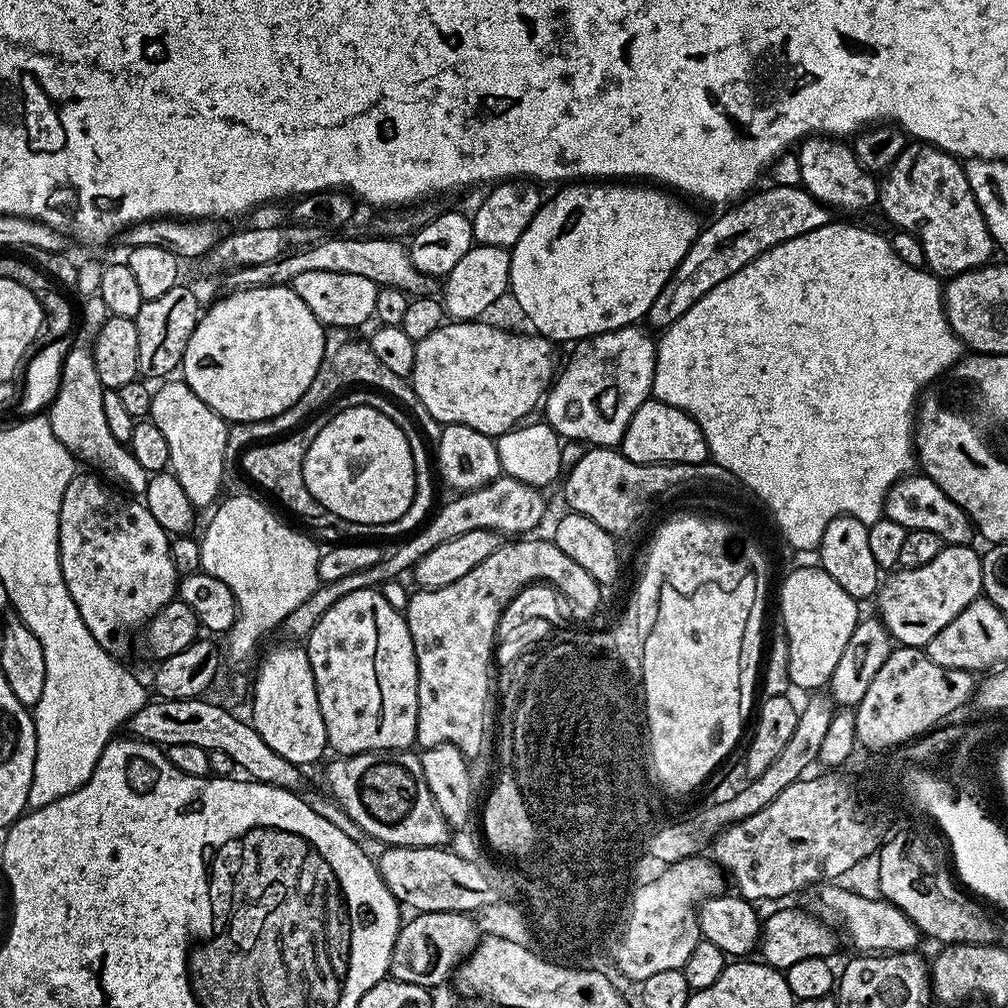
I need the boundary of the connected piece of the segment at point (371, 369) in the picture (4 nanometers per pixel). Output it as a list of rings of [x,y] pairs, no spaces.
[[[328,328],[324,333],[322,362],[318,366],[318,374],[314,374],[314,382],[310,382],[310,390],[306,390],[306,394],[302,394],[302,398],[298,398],[298,402],[294,402],[294,406],[290,406],[290,410],[282,410],[282,414],[278,414],[274,418],[249,424],[233,423],[228,430],[229,453],[243,453],[251,445],[271,441],[281,434],[287,434],[299,428],[305,420],[315,416],[317,412],[328,406],[324,404],[330,403],[343,388],[348,388],[351,384],[373,384],[378,391],[393,396],[398,403],[404,404],[405,410],[420,423],[420,428],[429,436],[429,438],[427,437],[429,441],[439,441],[444,425],[437,422],[434,414],[430,414],[430,410],[426,410],[422,398],[418,398],[411,383],[405,377],[394,374],[394,370],[389,370],[378,359],[378,354],[374,354],[371,343],[367,339],[359,340],[356,335],[357,333],[350,328]]]

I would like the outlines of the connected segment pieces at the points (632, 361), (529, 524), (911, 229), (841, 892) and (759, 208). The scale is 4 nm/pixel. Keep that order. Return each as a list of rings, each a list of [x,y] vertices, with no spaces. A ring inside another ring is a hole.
[[[629,326],[575,341],[573,348],[576,349],[573,350],[568,365],[559,369],[542,404],[542,412],[548,415],[544,415],[547,423],[551,424],[559,437],[565,441],[577,440],[578,443],[584,444],[580,446],[616,448],[619,445],[626,434],[626,426],[630,426],[630,418],[634,418],[634,410],[638,410],[638,406],[645,404],[652,396],[657,341],[651,340],[647,336],[649,333],[641,328]]]
[[[505,475],[492,480],[485,487],[455,495],[454,499],[440,510],[438,508],[433,518],[419,531],[418,536],[428,540],[422,546],[423,551],[429,552],[442,542],[461,537],[472,530],[490,529],[498,534],[506,532],[508,536],[531,533],[528,531],[543,520],[546,512],[546,500],[543,495],[543,491]]]
[[[912,142],[902,150],[894,166],[883,173],[878,184],[879,211],[884,211],[889,222],[896,224],[892,226],[899,231],[914,234],[921,240],[925,265],[944,278],[951,278],[959,272],[968,272],[972,268],[983,268],[993,259],[994,241],[988,233],[984,215],[970,190],[970,182],[964,170],[965,165],[948,152],[935,148],[932,144]]]
[[[824,886],[820,892],[820,912],[829,925],[837,929],[844,928],[846,935],[860,954],[895,954],[898,952],[915,952],[921,946],[922,933],[918,926],[898,910],[889,900],[875,895],[863,896],[860,892],[851,892],[840,886]],[[876,899],[876,900],[875,900]],[[837,924],[837,925],[836,925]],[[840,927],[840,928],[839,928]]]
[[[793,184],[761,187],[743,200],[725,207],[721,211],[724,213],[709,228],[708,225],[701,227],[686,258],[682,258],[680,265],[672,271],[672,277],[666,282],[662,294],[654,298],[654,306],[650,306],[646,317],[647,327],[657,330],[668,328],[678,322],[678,318],[682,318],[682,314],[686,314],[694,302],[698,302],[698,298],[710,294],[710,290],[714,290],[718,282],[726,282],[730,274],[738,274],[738,270],[754,262],[758,254],[790,238],[798,238],[798,234],[810,234],[810,230],[818,230],[818,226],[829,223],[829,209],[819,204],[804,187]]]

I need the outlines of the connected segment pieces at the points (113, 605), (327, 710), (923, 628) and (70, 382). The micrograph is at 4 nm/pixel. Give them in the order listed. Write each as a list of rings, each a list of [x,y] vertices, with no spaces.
[[[81,475],[79,479],[73,478],[66,486],[66,494],[62,498],[62,506],[60,507],[60,569],[62,570],[62,578],[66,578],[66,586],[70,590],[70,598],[74,598],[74,606],[78,606],[78,614],[82,614],[82,622],[86,622],[90,634],[94,634],[94,638],[106,651],[113,654],[121,654],[120,652],[124,652],[128,648],[128,635],[135,628],[136,631],[143,629],[144,625],[161,612],[177,595],[178,573],[172,561],[170,533],[162,526],[158,526],[154,514],[150,514],[148,505],[139,499],[129,498],[123,491],[120,491],[121,493],[115,492],[117,489],[111,483],[105,482],[99,475],[91,475],[84,477]]]
[[[375,587],[363,588],[346,594],[346,598],[338,598],[338,602],[334,602],[334,606],[330,606],[330,610],[326,610],[326,614],[322,614],[322,618],[318,618],[314,630],[306,638],[306,651],[310,658],[310,666],[314,670],[320,709],[328,731],[328,742],[331,751],[334,750],[333,753],[341,756],[357,756],[363,752],[399,752],[411,749],[413,747],[412,743],[416,740],[416,731],[422,727],[420,707],[418,706],[420,675],[418,674],[416,651],[414,650],[412,635],[408,629],[408,621],[403,611],[395,609],[390,604],[387,595],[376,596],[376,591]]]
[[[949,544],[940,551],[938,558],[926,562],[926,566],[900,568],[889,575],[893,575],[889,580],[887,577],[881,583],[878,589],[878,601],[880,600],[878,616],[887,626],[888,633],[891,634],[897,645],[905,648],[927,649],[928,643],[943,628],[950,626],[950,622],[954,622],[954,618],[958,618],[958,614],[962,614],[962,610],[966,610],[966,606],[970,606],[970,602],[981,599],[984,591],[982,556],[979,551],[976,553],[974,549],[975,547],[966,544]]]
[[[75,345],[64,360],[60,376],[60,387],[52,401],[47,417],[51,430],[69,453],[80,462],[92,462],[93,468],[101,477],[114,484],[118,482],[131,495],[142,496],[148,489],[149,473],[139,465],[138,460],[127,448],[114,438],[107,425],[105,414],[105,387],[98,378],[98,370],[93,360],[91,349]]]

